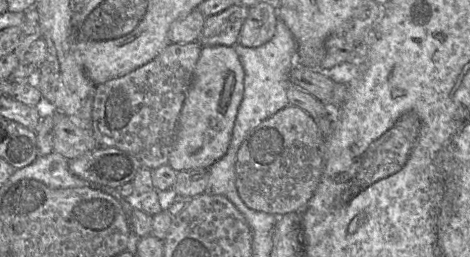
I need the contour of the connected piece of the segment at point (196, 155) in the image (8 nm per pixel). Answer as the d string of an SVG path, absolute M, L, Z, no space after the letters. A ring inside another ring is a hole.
M204 46L184 100L168 165L175 170L209 169L223 157L231 141L244 94L244 69L233 46Z

